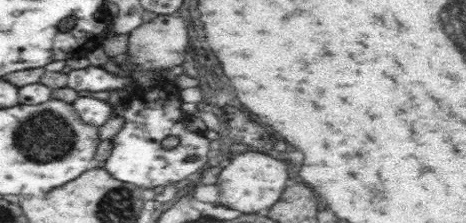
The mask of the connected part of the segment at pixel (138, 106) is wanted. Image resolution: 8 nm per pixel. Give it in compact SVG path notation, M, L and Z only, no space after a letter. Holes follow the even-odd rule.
M87 66L83 70L69 72L69 88L73 90L89 90L96 93L126 92L119 104L110 104L110 118L121 117L125 119L119 132L110 138L111 152L104 160L103 168L115 181L135 184L139 189L154 189L156 186L169 186L173 182L180 183L187 180L191 174L201 172L204 164L209 160L209 139L205 134L190 132L187 130L187 122L190 117L182 111L184 102L180 96L180 89L173 82L162 79L158 85L145 90L139 87L135 80L129 76L119 76L113 72L107 72L99 66ZM163 92L165 98L159 100L147 100L145 94L157 94ZM167 136L179 138L179 144L175 148L163 148L161 142Z

